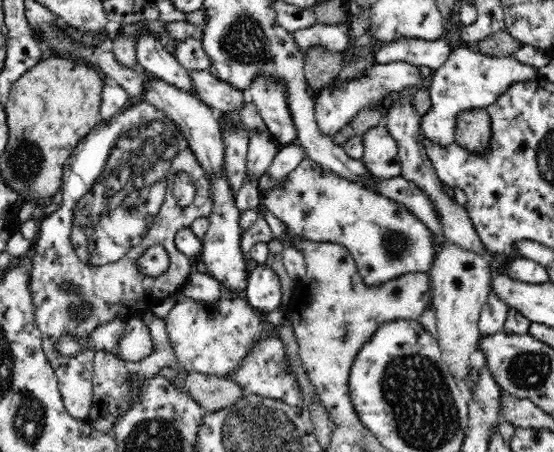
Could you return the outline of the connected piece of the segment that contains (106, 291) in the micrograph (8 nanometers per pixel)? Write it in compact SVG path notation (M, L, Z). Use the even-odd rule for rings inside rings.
M138 98L132 100L129 105L122 110L120 113L116 113L109 120L100 121L94 126L94 129L88 133L86 137L83 137L79 141L79 145L73 150L72 155L66 160L63 169L62 185L62 205L49 216L46 216L41 224L39 225L39 234L37 239L34 240L32 245L32 267L29 275L29 288L32 294L33 305L35 306L35 320L40 333L42 334L43 350L45 351L46 358L51 364L53 371L55 372L56 378L58 379L59 391L64 402L65 409L71 417L78 420L84 420L89 417L90 411L92 410L92 399L93 397L93 368L94 368L94 357L96 351L81 349L81 353L77 354L75 357L64 358L58 354L56 350L56 342L65 333L70 333L76 338L80 338L80 342L85 340L85 337L94 331L99 325L106 323L107 321L112 321L114 319L122 319L127 321L132 318L141 318L145 313L148 313L157 305L161 304L161 301L168 296L174 295L178 292L180 287L184 286L191 273L192 265L190 264L190 259L187 255L180 253L179 249L175 246L175 235L179 229L184 227L189 227L189 225L198 218L208 218L208 215L212 213L212 184L210 184L210 176L206 173L206 170L200 166L200 162L196 160L196 157L192 155L190 147L187 145L186 138L177 131L176 124L172 123L172 120L168 119L168 116L156 108L155 105L148 103L143 98ZM176 173L187 173L190 177L191 182L195 187L195 196L193 202L188 205L188 207L180 207L178 205L177 199L174 197L171 191L172 179L176 177ZM152 245L162 245L169 255L169 266L167 271L162 273L158 277L152 277L142 274L138 270L138 257L142 253L146 253L148 247ZM63 283L70 286L78 286L78 291L76 293L68 293L65 289L61 288Z

